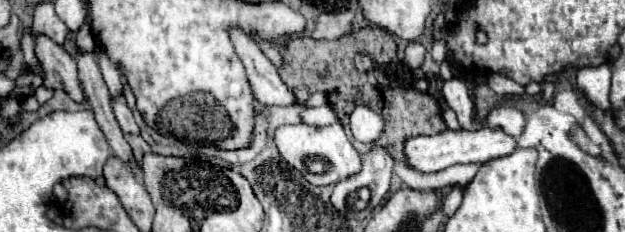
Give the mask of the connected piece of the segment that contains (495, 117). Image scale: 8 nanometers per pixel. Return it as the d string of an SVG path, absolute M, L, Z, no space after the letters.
M496 108L496 110L490 112L486 124L488 126L500 126L500 128L504 128L506 134L518 138L522 134L522 130L524 130L526 120L524 120L522 112L518 112L514 108Z

